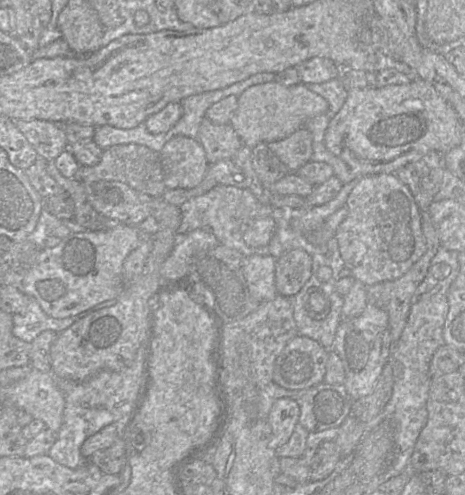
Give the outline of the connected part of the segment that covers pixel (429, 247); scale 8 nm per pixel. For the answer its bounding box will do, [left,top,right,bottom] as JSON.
[367,211,441,344]

